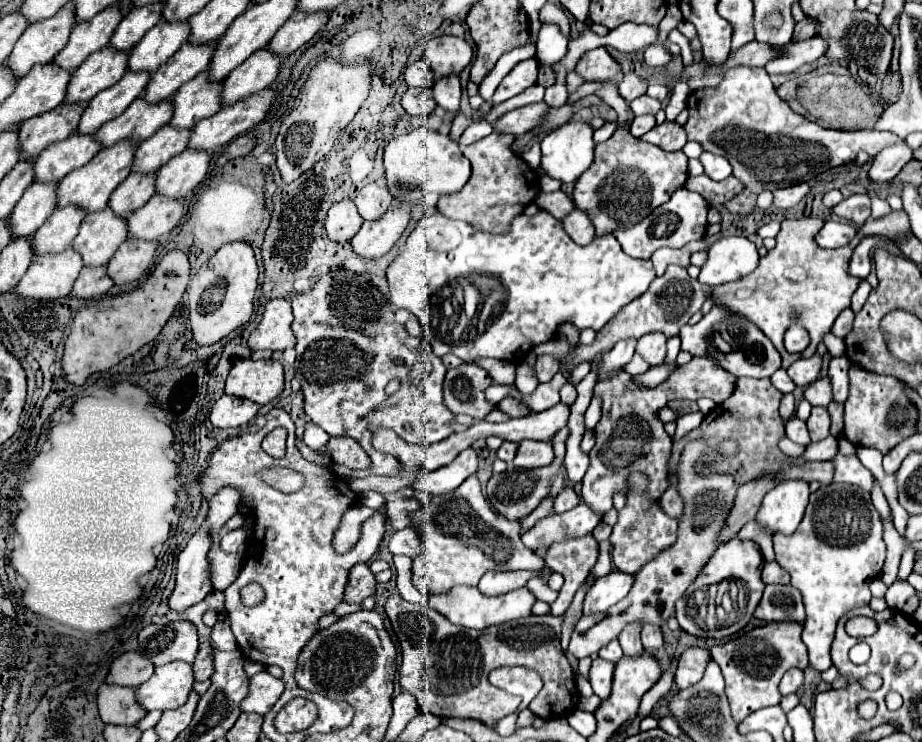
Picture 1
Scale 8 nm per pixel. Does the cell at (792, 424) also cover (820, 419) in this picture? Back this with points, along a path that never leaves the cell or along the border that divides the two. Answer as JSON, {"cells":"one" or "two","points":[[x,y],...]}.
{"cells":"two","points":[[806,421],[811,442]]}

